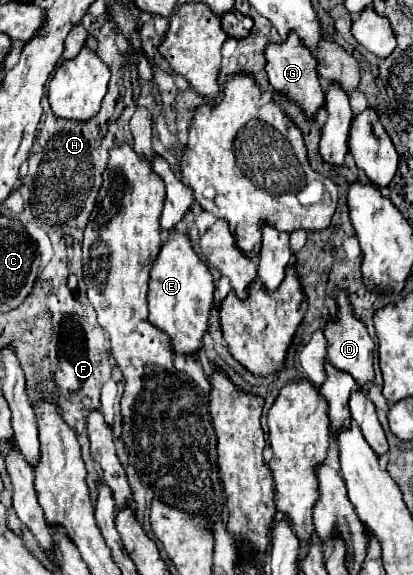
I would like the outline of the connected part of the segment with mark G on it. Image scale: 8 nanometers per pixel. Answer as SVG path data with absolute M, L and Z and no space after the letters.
M290 34L282 44L268 44L266 48L266 74L272 88L284 96L288 96L308 120L314 120L318 110L324 106L324 90L316 72L316 60L308 48L298 40L296 34Z

